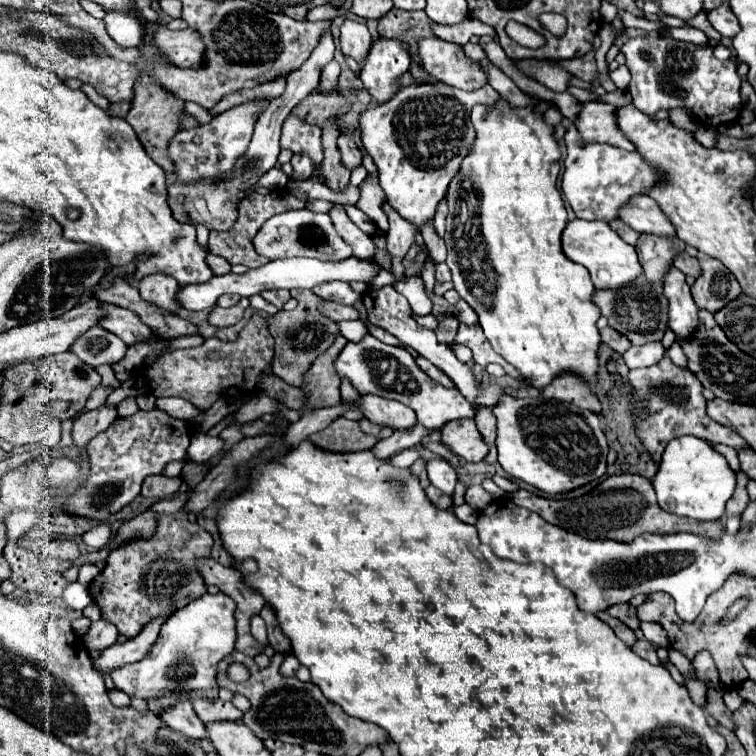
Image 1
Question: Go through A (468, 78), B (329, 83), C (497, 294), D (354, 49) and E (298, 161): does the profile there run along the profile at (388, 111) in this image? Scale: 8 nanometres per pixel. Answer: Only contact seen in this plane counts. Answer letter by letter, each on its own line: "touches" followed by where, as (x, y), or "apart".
A: touches (461, 88)
B: apart
C: touches (474, 140)
D: apart
E: apart

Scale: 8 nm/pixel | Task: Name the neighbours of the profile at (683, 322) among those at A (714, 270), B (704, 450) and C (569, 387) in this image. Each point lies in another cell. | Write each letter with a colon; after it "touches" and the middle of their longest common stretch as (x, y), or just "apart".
A: touches (693, 298)
B: apart
C: apart

